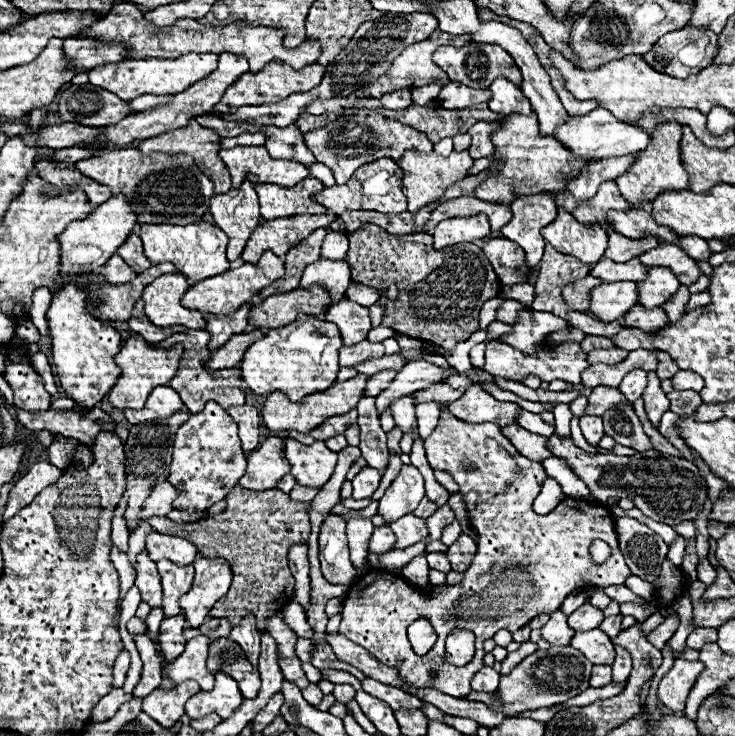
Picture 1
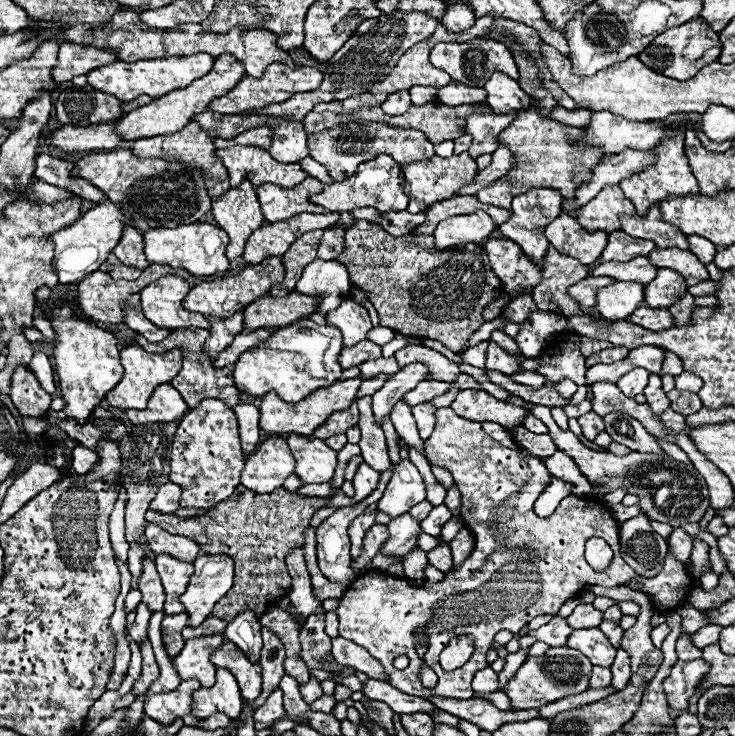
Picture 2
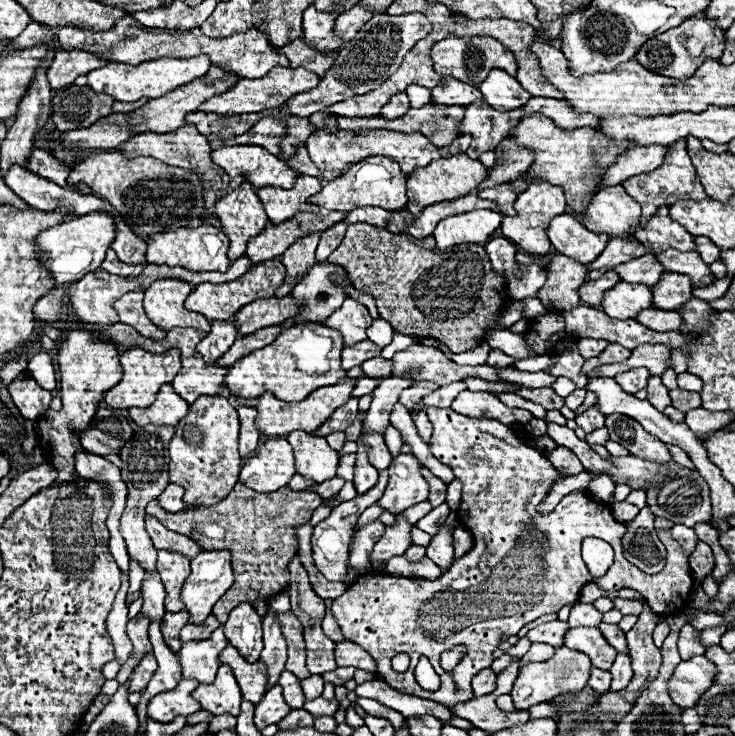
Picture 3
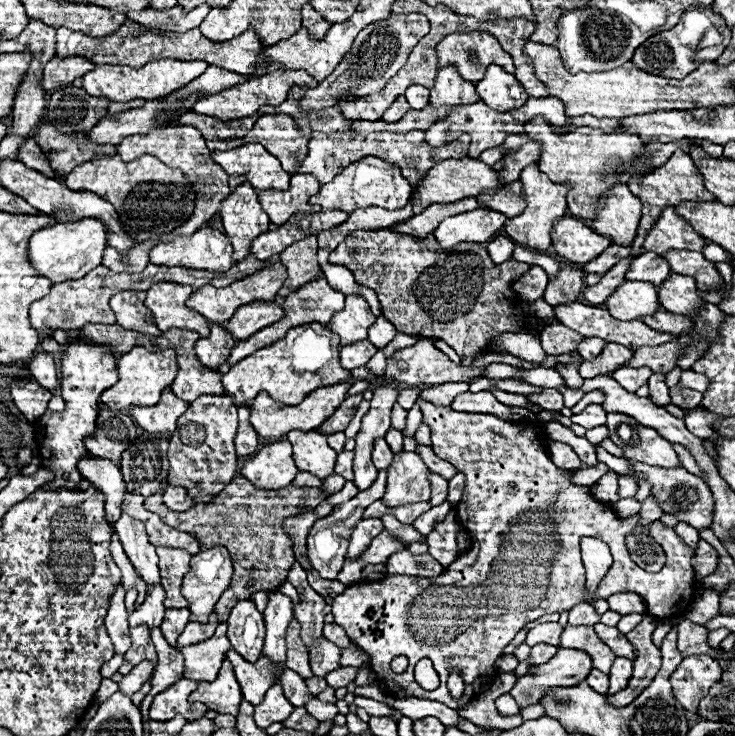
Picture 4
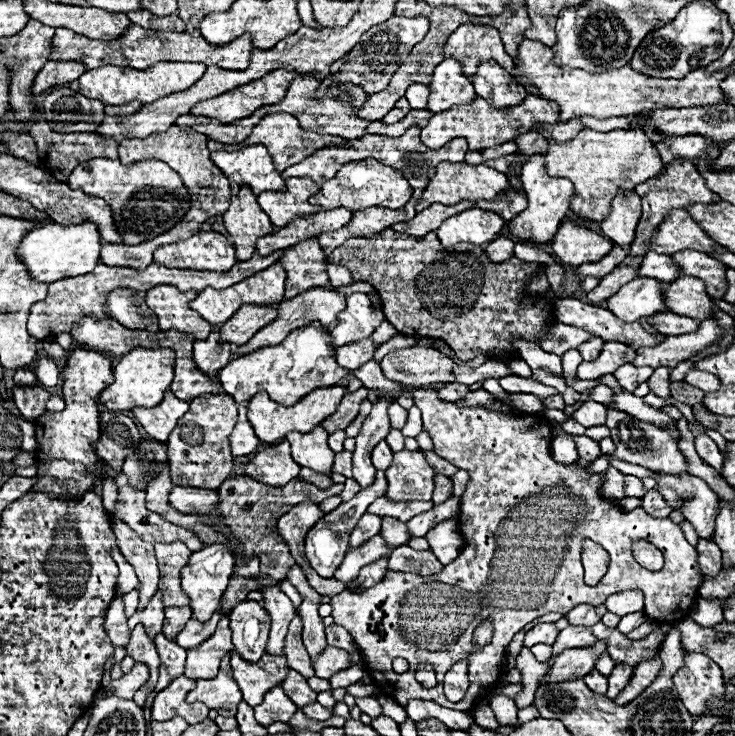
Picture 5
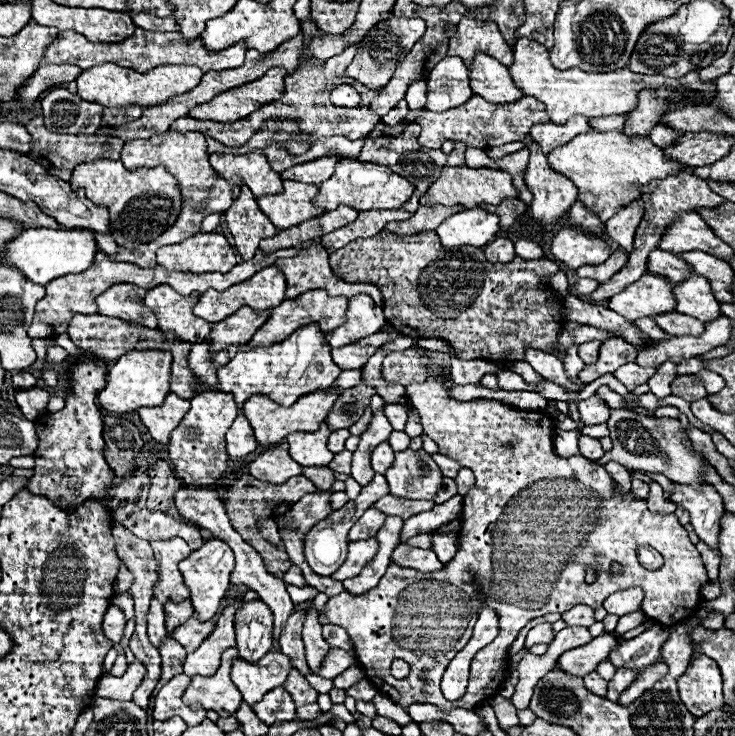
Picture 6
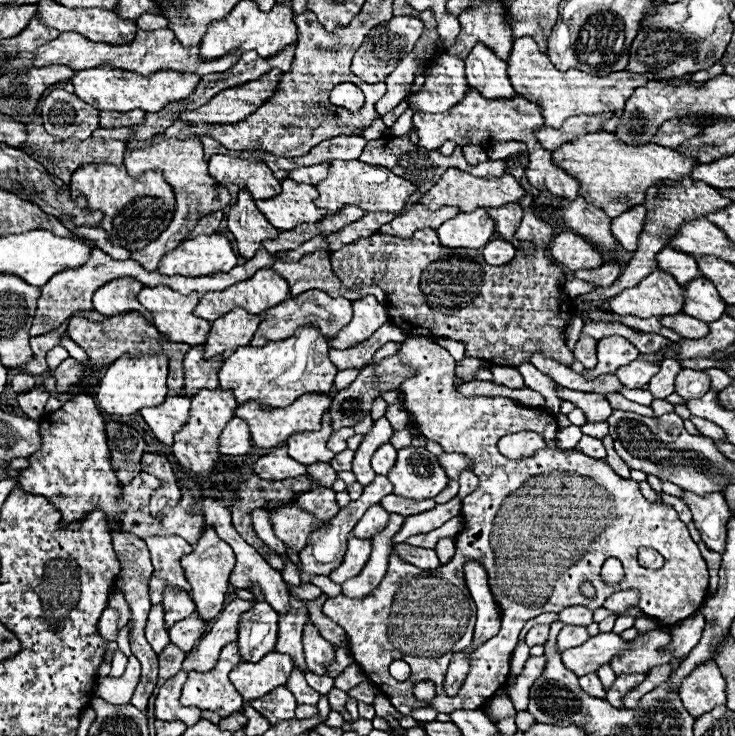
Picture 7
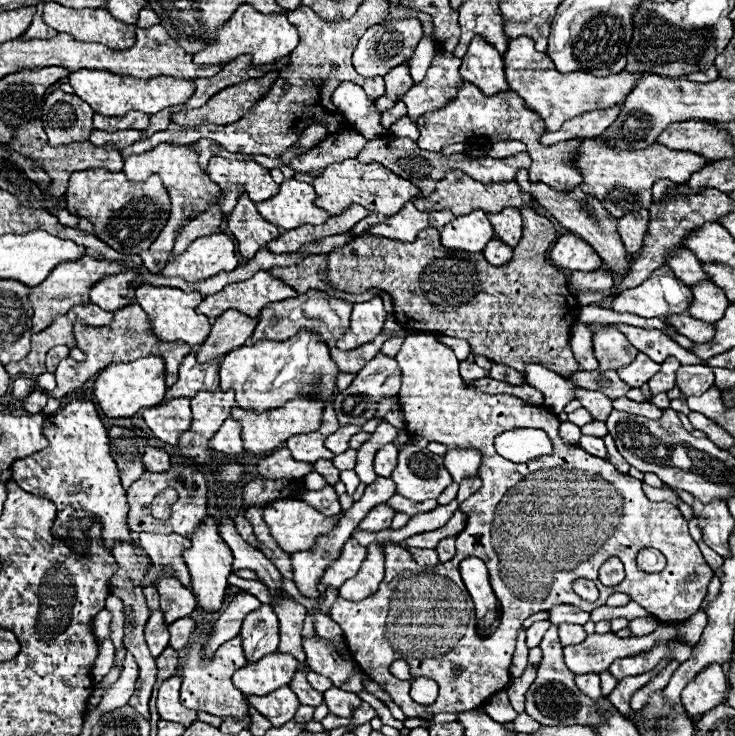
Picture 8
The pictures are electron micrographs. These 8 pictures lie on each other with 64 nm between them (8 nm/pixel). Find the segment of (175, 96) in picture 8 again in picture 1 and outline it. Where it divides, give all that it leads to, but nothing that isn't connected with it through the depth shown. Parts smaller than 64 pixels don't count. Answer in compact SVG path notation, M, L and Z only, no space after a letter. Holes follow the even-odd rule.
M186 54L178 58L150 58L150 60L122 60L118 64L104 64L96 66L88 72L90 84L100 86L118 98L130 102L142 94L154 94L154 96L168 96L178 94L180 90L186 90L192 86L192 82L198 82L200 78L206 78L212 70L216 70L216 54Z

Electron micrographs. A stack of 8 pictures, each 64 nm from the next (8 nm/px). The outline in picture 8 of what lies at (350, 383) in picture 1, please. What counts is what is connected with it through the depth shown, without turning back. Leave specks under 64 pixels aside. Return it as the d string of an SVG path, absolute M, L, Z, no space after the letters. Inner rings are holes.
M296 398L296 400L288 402L288 404L284 404L282 408L266 410L262 414L248 412L248 410L242 410L242 408L234 408L232 410L232 418L240 422L244 450L252 452L252 454L262 454L262 452L276 450L292 434L308 434L312 430L318 430L320 428L320 414L322 414L322 410L324 410L324 402L320 402L320 400Z

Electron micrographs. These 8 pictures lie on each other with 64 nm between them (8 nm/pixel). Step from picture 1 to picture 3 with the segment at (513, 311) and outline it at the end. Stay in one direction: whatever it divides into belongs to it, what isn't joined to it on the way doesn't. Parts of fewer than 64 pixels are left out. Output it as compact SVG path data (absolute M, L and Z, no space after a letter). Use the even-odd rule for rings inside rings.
M528 298L522 302L524 302L524 318L536 318L536 316L550 314L550 310L544 310L544 306L540 304L538 298Z

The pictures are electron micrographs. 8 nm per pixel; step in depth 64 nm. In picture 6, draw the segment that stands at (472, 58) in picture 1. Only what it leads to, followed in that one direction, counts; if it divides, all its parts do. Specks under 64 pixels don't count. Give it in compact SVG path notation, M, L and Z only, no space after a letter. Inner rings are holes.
M464 16L454 38L450 38L448 54L464 58L464 62L468 64L472 62L472 54L480 50L484 50L484 54L492 54L498 62L504 62L504 66L512 64L512 48L504 40L496 22Z

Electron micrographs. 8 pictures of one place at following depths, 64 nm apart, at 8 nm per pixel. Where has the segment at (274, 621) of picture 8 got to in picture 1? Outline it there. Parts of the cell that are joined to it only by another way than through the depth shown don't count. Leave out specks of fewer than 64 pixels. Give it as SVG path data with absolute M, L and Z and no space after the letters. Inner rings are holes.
M252 614L244 616L240 624L236 624L230 630L230 640L234 640L236 644L242 646L246 658L256 666L258 664L258 656L260 656L260 632L256 628L256 620Z

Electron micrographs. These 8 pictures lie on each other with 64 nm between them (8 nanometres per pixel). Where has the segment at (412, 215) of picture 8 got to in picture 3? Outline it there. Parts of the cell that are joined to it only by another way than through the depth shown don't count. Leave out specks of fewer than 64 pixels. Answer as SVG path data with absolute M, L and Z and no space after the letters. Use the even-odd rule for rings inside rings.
M464 196L464 198L456 198L456 200L448 200L448 202L438 202L438 204L432 204L428 208L424 208L416 220L404 230L406 234L414 236L414 238L424 238L424 236L430 236L432 230L436 228L436 224L440 220L444 220L446 216L454 216L454 214L464 214L464 212L470 212L470 210L478 210L478 208L484 208L484 210L496 210L496 204L494 202L488 202L488 200L480 200L478 196Z

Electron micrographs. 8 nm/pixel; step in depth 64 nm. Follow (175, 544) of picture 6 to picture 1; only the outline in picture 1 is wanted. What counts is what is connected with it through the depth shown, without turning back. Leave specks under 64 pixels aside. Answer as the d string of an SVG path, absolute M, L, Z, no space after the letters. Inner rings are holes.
M158 560L158 572L162 576L162 588L164 588L164 600L162 600L162 610L164 616L180 614L182 608L178 606L178 598L188 592L188 586L192 584L194 578L194 568L192 566L178 566L170 560Z

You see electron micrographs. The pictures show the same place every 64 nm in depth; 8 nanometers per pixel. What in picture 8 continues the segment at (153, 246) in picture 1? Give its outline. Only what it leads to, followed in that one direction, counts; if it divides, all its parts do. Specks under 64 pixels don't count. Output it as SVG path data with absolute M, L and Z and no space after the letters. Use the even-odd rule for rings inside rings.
M218 232L218 234L196 238L188 246L188 250L176 256L172 262L168 262L160 274L166 278L200 282L220 272L232 272L234 268L238 268L234 242L226 234Z

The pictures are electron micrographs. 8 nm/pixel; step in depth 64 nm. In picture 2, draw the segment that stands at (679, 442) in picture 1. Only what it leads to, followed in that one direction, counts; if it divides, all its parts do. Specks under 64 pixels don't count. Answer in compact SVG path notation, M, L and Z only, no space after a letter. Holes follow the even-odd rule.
M670 407L660 414L662 424L674 432L680 432L686 427L685 416L673 411Z

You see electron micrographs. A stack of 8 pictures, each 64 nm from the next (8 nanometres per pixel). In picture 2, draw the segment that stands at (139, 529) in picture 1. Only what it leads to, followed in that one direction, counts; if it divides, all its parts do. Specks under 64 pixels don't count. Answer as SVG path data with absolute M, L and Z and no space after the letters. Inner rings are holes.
M130 547L128 552L128 566L132 574L131 588L138 588L138 581L142 572L142 558L143 558L142 547Z

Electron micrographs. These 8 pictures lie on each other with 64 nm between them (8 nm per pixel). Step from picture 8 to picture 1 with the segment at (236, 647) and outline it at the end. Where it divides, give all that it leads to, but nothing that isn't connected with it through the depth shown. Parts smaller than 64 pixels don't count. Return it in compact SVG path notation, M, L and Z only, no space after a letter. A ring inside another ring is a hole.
M216 674L216 686L210 692L198 692L194 698L186 702L186 714L190 718L204 718L208 714L218 714L222 718L230 718L234 710L242 704L242 694L238 690L236 680L228 674Z

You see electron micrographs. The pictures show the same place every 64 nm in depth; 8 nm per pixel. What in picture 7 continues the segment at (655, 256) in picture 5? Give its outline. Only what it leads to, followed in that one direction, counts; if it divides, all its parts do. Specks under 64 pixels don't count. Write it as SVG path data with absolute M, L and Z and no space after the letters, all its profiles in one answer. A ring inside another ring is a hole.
M664 248L656 258L658 258L658 268L662 268L664 272L670 272L676 278L676 282L680 284L688 284L690 280L700 278L696 260L686 252Z

